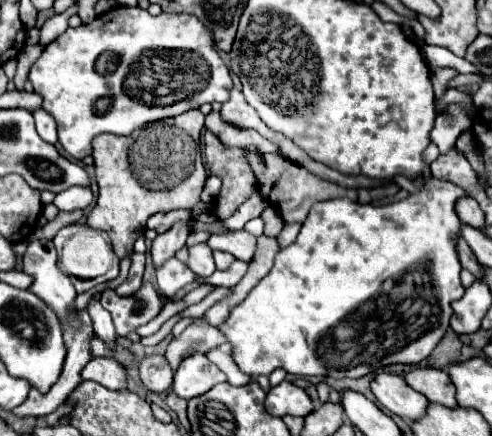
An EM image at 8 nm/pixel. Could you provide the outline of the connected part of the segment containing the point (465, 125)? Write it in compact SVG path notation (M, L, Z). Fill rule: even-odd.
M450 104L446 112L442 112L438 118L436 118L436 124L430 132L430 138L434 144L438 144L440 152L444 154L446 150L452 150L454 144L456 144L456 138L468 130L472 126L472 120L468 118L466 110L456 106L456 104Z

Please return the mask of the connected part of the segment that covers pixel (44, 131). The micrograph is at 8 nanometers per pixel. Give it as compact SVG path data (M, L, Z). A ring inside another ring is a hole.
M38 108L38 110L34 110L34 120L36 120L36 130L38 130L38 134L46 140L46 142L50 142L50 144L56 144L56 122L54 122L54 118L50 116L50 114L46 114L46 110L42 110L42 108Z

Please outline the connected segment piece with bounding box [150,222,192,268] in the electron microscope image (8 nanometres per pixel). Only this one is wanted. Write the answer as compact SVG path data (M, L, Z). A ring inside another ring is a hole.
M178 222L168 232L158 234L156 240L152 240L152 248L150 248L154 266L158 268L166 260L170 260L170 256L174 256L184 246L190 232L192 232L192 222Z

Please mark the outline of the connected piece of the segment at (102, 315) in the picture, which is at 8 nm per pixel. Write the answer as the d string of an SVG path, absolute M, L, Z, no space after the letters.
M90 298L86 310L90 310L90 318L92 318L92 322L94 322L94 332L96 332L108 346L112 346L114 340L116 340L114 324L112 324L110 314L102 308L100 300L98 300L98 298Z

